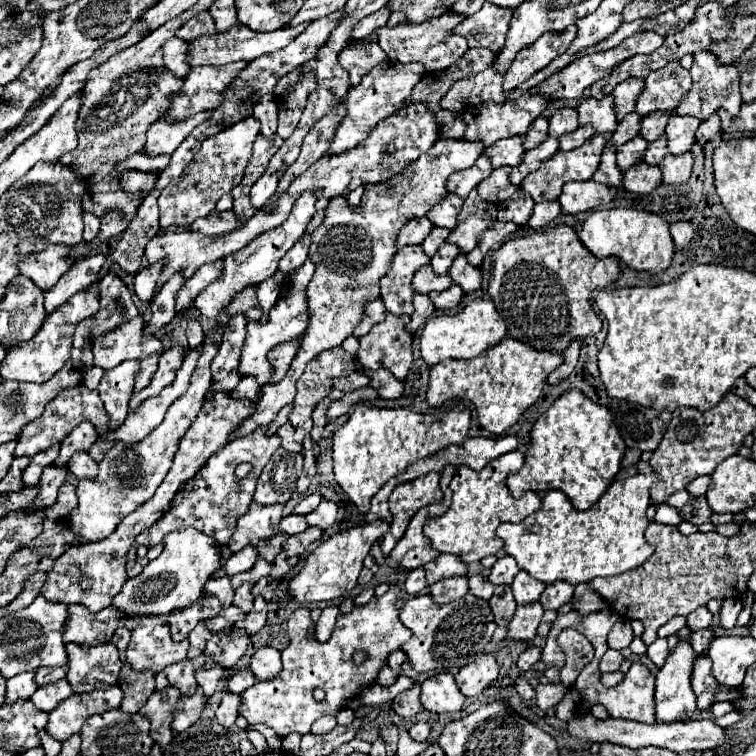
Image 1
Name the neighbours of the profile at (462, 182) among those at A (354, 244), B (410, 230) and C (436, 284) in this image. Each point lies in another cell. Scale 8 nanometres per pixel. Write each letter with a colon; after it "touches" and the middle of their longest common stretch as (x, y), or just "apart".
A: touches (461, 170)
B: apart
C: apart

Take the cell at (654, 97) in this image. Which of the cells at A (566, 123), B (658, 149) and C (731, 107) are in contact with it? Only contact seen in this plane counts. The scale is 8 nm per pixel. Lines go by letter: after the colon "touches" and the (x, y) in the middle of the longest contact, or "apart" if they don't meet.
A: apart
B: apart
C: touches (687, 92)

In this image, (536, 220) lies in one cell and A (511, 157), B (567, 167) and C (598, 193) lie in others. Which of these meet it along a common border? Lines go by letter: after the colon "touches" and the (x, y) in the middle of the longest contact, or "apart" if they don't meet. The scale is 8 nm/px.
A: apart
B: touches (546, 200)
C: touches (560, 205)

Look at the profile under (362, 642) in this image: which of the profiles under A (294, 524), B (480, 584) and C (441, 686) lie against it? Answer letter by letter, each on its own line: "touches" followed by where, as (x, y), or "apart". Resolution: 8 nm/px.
A: apart
B: apart
C: apart

